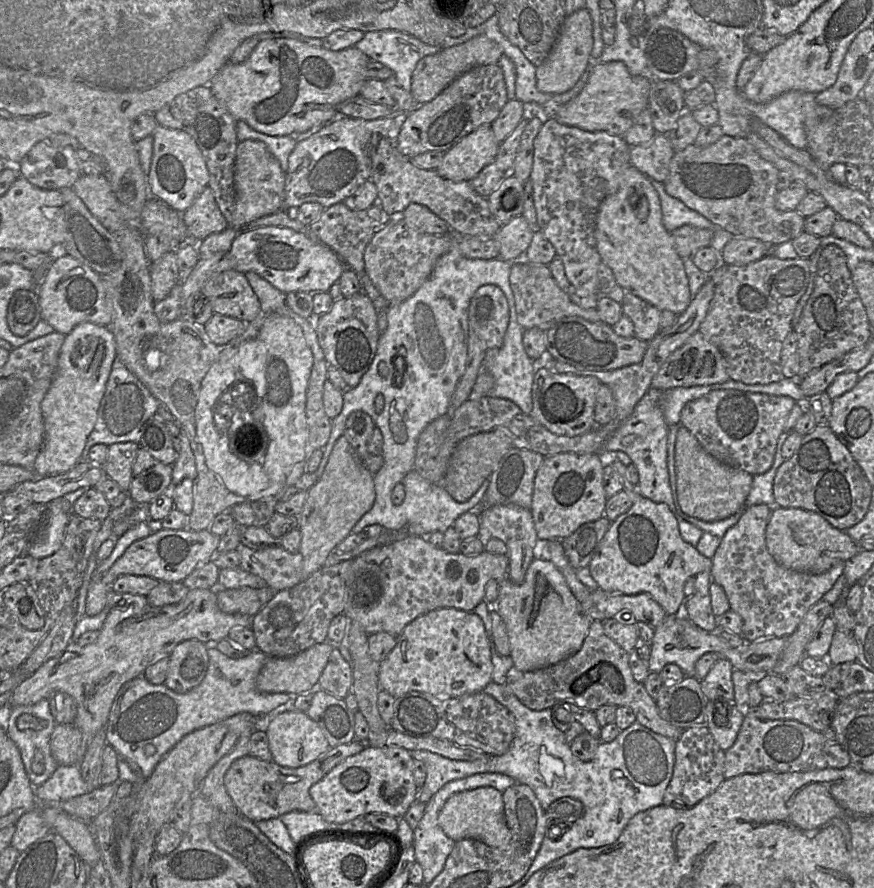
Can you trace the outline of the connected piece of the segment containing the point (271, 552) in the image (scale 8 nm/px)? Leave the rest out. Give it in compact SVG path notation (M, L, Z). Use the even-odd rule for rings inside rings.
M239 544L240 567L265 580L268 587L275 591L289 589L303 579L303 557L290 553L281 546L254 550Z

